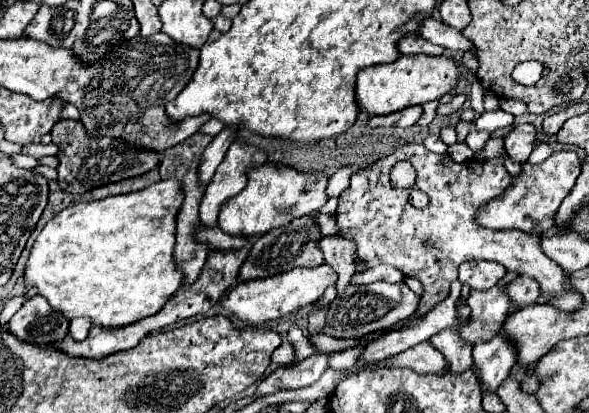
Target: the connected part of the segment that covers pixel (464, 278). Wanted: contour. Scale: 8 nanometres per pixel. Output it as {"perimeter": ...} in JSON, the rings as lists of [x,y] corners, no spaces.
{"perimeter":[[[470,261],[459,266],[458,280],[477,291],[487,291],[495,287],[506,274],[506,269],[493,261]]]}

